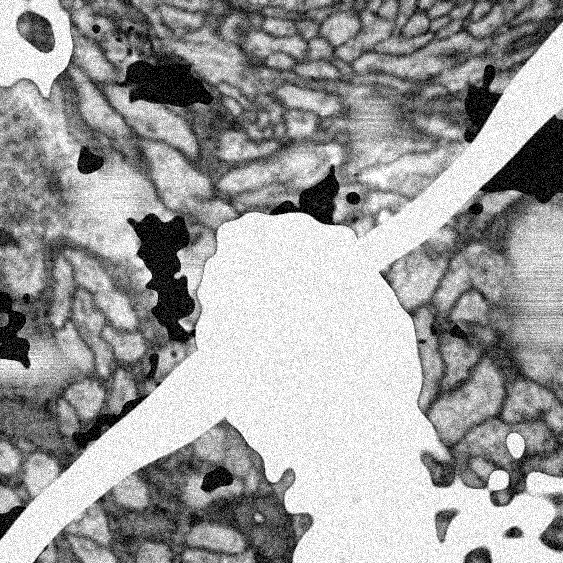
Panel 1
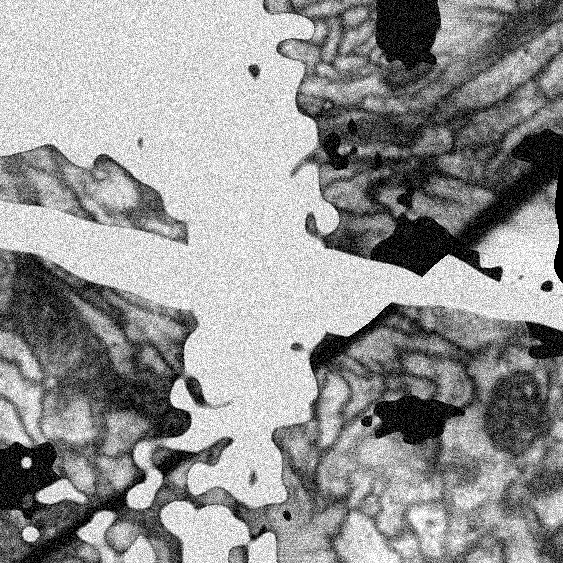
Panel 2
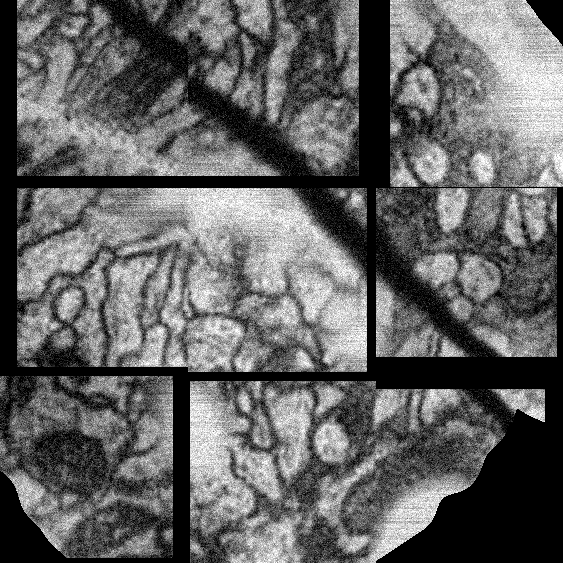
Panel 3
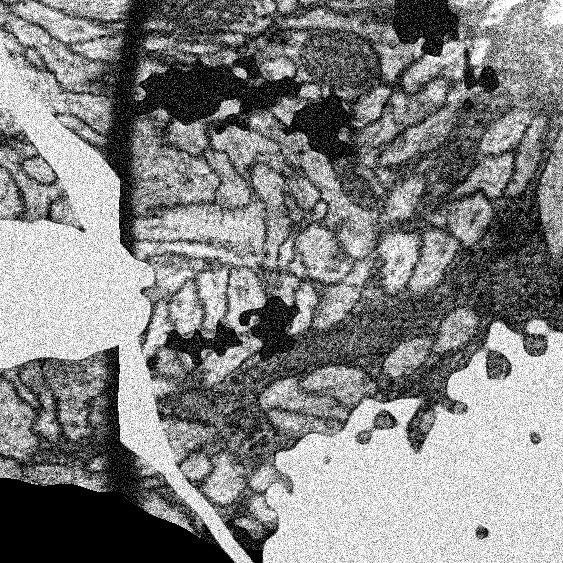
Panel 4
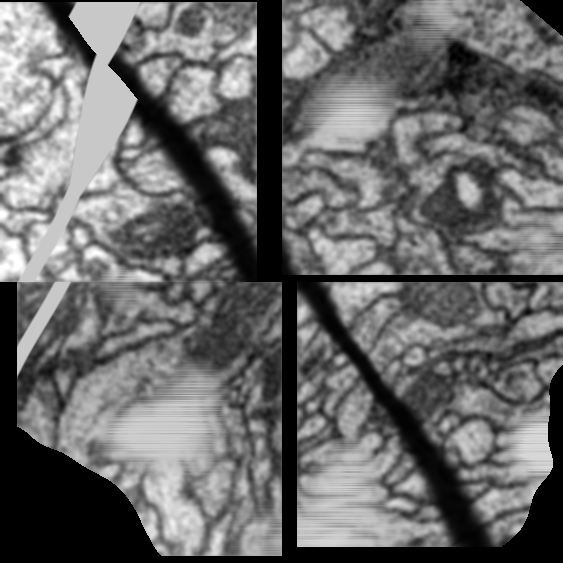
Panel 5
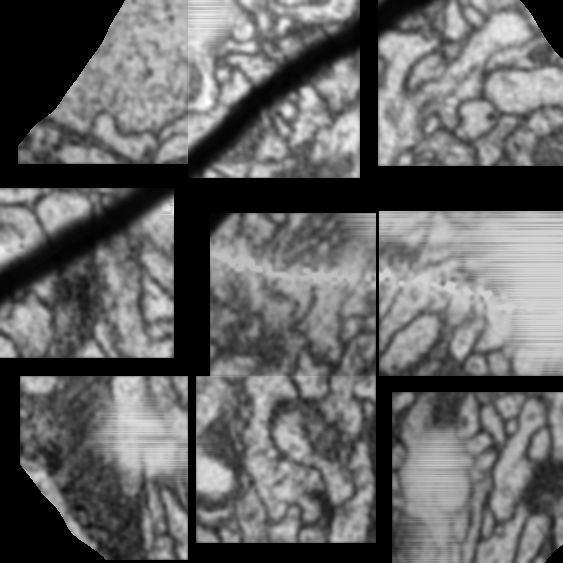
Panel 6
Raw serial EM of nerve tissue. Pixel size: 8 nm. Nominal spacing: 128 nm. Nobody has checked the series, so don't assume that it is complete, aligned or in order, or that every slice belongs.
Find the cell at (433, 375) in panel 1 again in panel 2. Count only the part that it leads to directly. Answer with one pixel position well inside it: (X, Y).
(375, 235)

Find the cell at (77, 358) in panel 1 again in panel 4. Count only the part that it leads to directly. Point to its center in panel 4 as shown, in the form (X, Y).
(467, 218)

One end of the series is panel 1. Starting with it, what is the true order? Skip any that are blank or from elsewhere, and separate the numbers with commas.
1, 2, 3, 4, 5, 6

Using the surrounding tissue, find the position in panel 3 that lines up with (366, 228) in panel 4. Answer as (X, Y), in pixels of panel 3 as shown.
(317, 140)

